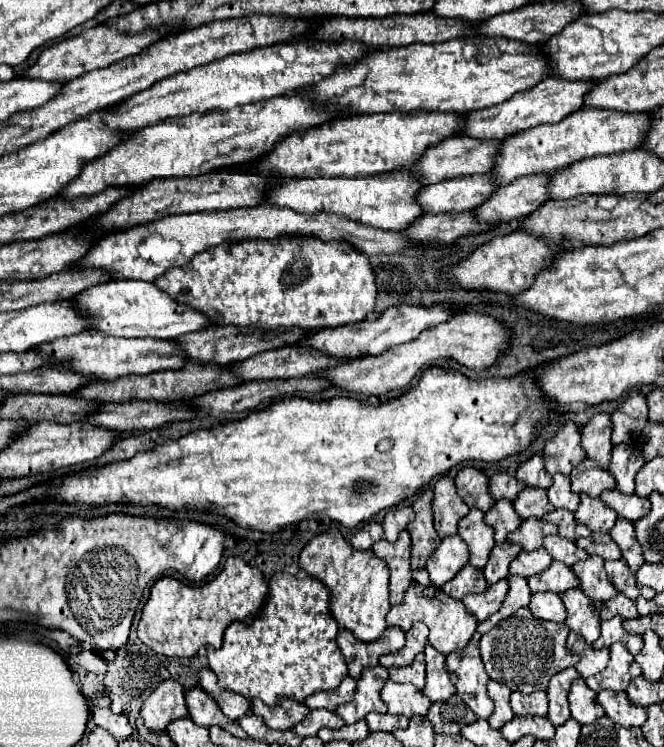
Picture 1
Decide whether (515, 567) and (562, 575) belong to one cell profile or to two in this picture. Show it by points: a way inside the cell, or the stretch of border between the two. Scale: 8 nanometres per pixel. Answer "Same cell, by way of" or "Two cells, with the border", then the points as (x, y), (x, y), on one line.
Two cells, with the border (528, 578), (545, 571), (554, 560)

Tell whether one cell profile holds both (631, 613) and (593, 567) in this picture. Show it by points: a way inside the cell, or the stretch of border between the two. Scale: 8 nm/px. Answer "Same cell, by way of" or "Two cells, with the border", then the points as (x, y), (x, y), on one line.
Two cells, with the border (601, 605), (605, 601), (611, 599), (611, 597), (617, 595), (618, 592)

